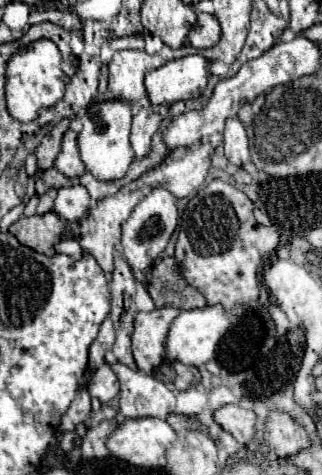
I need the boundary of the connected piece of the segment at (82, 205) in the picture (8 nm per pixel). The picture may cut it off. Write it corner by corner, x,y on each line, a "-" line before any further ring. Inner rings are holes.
82,184
60,188
54,200
54,210
60,214
60,218
74,224
80,220
80,216
84,216
84,212
88,212
88,198
88,190

